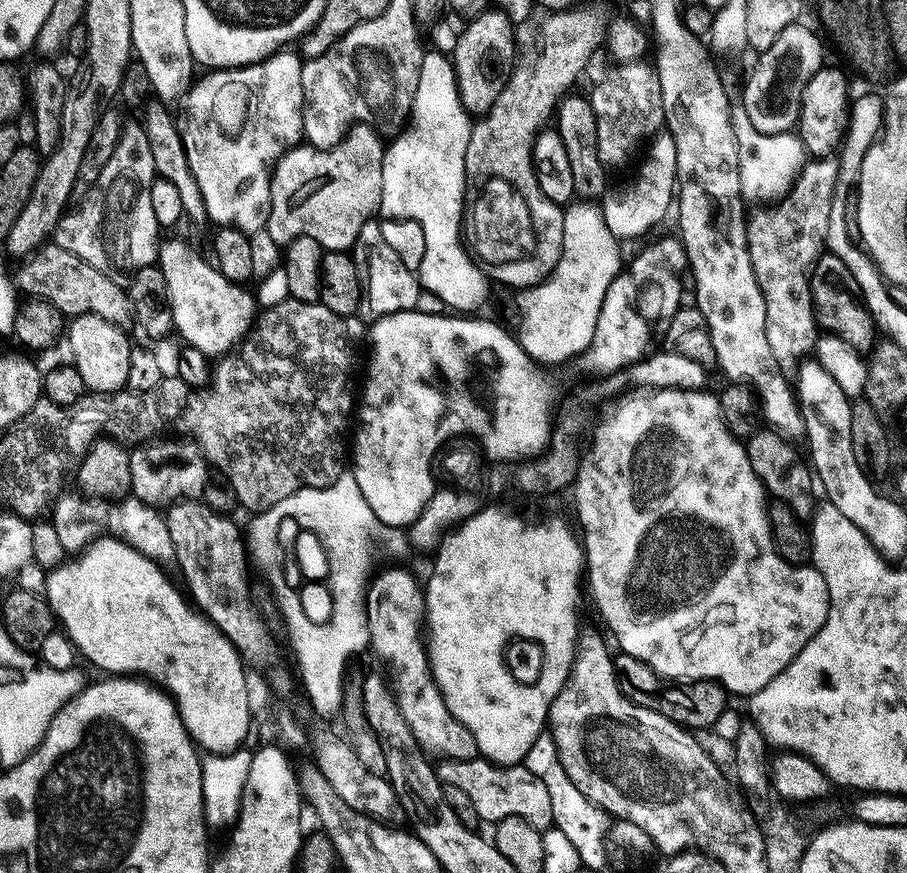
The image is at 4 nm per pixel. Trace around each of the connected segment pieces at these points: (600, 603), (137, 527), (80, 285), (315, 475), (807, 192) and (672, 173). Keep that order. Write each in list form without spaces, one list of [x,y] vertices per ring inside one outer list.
[[[633,387],[631,390],[624,392],[612,405],[614,405],[612,413],[609,416],[602,417],[597,422],[596,429],[592,432],[592,452],[584,452],[579,457],[576,479],[570,487],[572,500],[576,503],[576,516],[580,519],[581,529],[579,528],[579,531],[582,533],[587,591],[588,588],[592,591],[592,600],[596,603],[596,608],[600,611],[601,618],[608,623],[608,628],[612,631],[612,636],[616,639],[617,646],[621,648],[619,651],[623,655],[634,658],[639,664],[644,665],[651,675],[653,672],[654,675],[661,676],[664,680],[677,680],[680,686],[687,686],[699,680],[708,680],[719,684],[725,693],[732,695],[733,692],[736,696],[751,698],[758,690],[762,690],[762,686],[766,686],[778,674],[782,674],[782,670],[786,670],[786,666],[790,666],[792,659],[800,653],[802,646],[806,646],[806,642],[810,642],[810,638],[814,638],[814,634],[818,634],[818,630],[822,630],[822,626],[826,622],[828,603],[830,602],[830,594],[826,590],[826,582],[822,578],[822,574],[818,574],[816,568],[790,564],[788,561],[782,559],[779,552],[776,551],[776,542],[772,539],[772,525],[768,522],[764,485],[760,483],[759,478],[754,474],[754,466],[750,466],[747,447],[729,431],[728,423],[725,422],[724,415],[720,412],[719,399],[715,395],[711,396],[708,390],[688,391],[678,388]]]
[[[79,490],[61,491],[50,505],[50,519],[54,534],[58,534],[65,553],[76,554],[86,548],[93,540],[102,536],[115,536],[138,550],[151,560],[166,564],[174,557],[174,542],[170,542],[170,532],[166,530],[164,516],[153,505],[142,502],[134,495],[127,495],[123,500],[103,500],[85,496]]]
[[[54,242],[45,243],[27,258],[19,261],[20,269],[14,272],[14,284],[25,297],[37,300],[49,300],[65,317],[80,316],[84,312],[93,312],[106,322],[124,326],[133,319],[132,306],[126,299],[123,287],[115,284],[113,277],[107,272],[90,266],[82,258],[70,254],[70,250],[62,250]]]
[[[286,299],[278,302],[278,306],[270,306],[263,309],[255,317],[254,323],[249,328],[247,335],[240,341],[238,347],[219,357],[215,361],[210,372],[210,387],[205,396],[196,396],[192,404],[196,408],[204,408],[192,420],[192,432],[197,444],[204,449],[204,459],[215,471],[226,474],[236,491],[236,498],[239,507],[249,508],[249,513],[259,514],[269,512],[282,498],[290,498],[303,488],[328,488],[339,476],[345,475],[346,457],[350,452],[350,425],[354,420],[354,409],[358,404],[358,376],[356,380],[356,367],[361,367],[360,356],[360,336],[365,335],[366,324],[363,319],[356,316],[339,316],[334,314],[326,305],[319,302],[302,302],[301,300]]]
[[[812,158],[797,171],[791,187],[783,196],[767,206],[756,206],[747,213],[746,238],[750,250],[750,266],[754,266],[754,278],[762,290],[766,302],[766,338],[774,358],[785,370],[797,367],[800,359],[807,357],[816,347],[818,325],[812,311],[812,267],[825,251],[830,226],[832,203],[838,199],[836,179],[842,173],[842,164],[836,158]]]
[[[662,130],[654,135],[649,146],[636,174],[618,188],[613,187],[607,191],[600,204],[606,226],[617,239],[624,242],[630,238],[642,236],[658,225],[674,204],[677,191],[677,150],[673,136],[666,130]]]

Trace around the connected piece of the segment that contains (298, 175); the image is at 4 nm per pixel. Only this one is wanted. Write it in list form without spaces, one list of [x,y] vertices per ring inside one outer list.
[[[353,124],[349,128],[338,143],[332,148],[313,148],[311,146],[297,146],[288,149],[283,157],[276,161],[276,167],[272,169],[272,185],[270,186],[270,218],[266,225],[266,233],[279,246],[287,246],[294,238],[305,236],[306,238],[314,238],[314,242],[318,242],[321,248],[330,252],[342,252],[351,249],[352,243],[358,238],[358,230],[362,230],[362,226],[366,221],[373,219],[380,211],[380,199],[382,198],[382,162],[384,161],[385,141],[380,141],[380,136],[375,127],[367,124]]]

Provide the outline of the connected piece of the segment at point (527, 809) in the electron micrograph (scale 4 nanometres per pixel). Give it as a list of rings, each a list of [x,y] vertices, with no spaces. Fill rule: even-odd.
[[[441,759],[435,765],[436,777],[445,786],[458,786],[474,802],[474,810],[478,810],[481,821],[499,822],[506,818],[525,820],[530,826],[541,830],[553,827],[550,796],[546,794],[546,786],[538,778],[530,774],[523,766],[501,766],[489,760]]]

